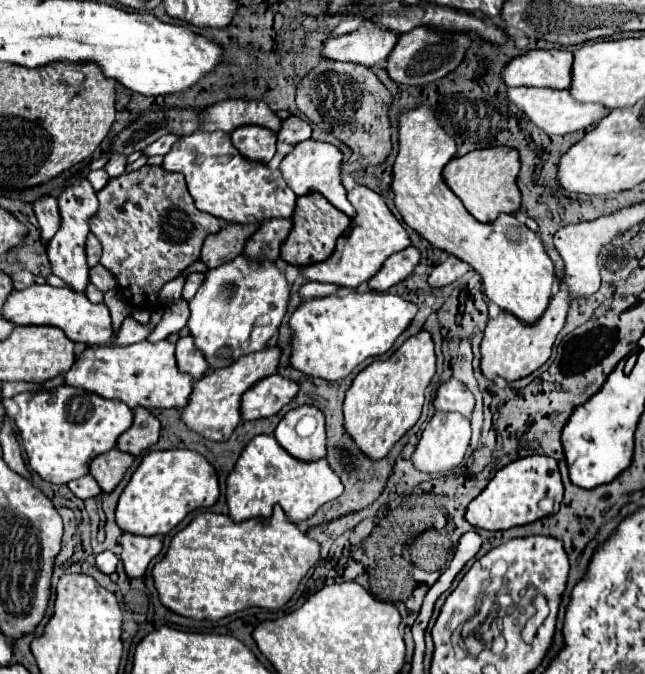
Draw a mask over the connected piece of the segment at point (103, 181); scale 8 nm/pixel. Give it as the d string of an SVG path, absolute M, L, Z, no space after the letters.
M97 169L97 171L89 171L87 179L89 179L89 181L91 181L91 185L95 187L95 191L99 191L99 189L103 189L103 187L107 185L109 175L107 175L107 171L105 171L105 169Z

